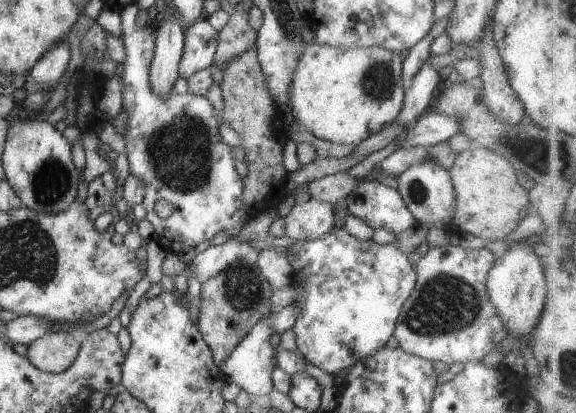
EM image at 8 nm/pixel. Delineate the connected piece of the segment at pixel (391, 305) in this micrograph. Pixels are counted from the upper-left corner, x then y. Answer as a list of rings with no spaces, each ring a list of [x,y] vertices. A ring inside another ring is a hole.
[[[333,227],[320,239],[297,241],[285,248],[291,252],[292,282],[288,286],[292,283],[301,286],[301,296],[292,302],[298,306],[298,315],[291,330],[296,351],[302,358],[334,376],[385,346],[387,338],[392,335],[401,305],[415,282],[416,276],[407,262],[407,254],[402,254],[393,243],[379,245],[371,239],[360,241],[350,236],[343,227]]]

